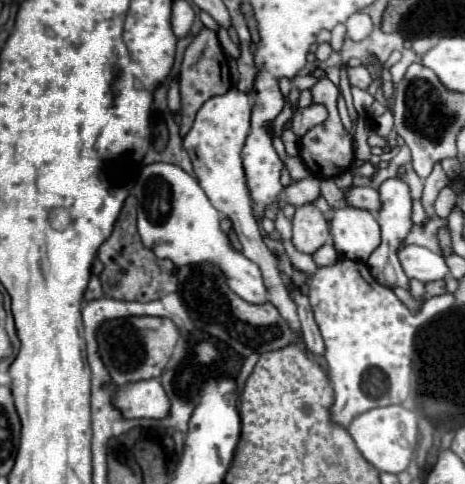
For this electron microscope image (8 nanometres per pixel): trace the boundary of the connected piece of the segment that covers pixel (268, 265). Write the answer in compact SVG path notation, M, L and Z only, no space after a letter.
M229 88L225 94L213 96L201 106L191 130L185 136L185 150L193 162L193 170L203 192L207 194L211 204L233 222L233 228L243 246L243 254L261 268L265 286L269 290L269 300L277 306L277 310L283 314L289 326L293 330L299 330L295 302L291 302L291 298L287 298L287 290L283 290L283 280L279 278L275 256L263 244L259 224L253 216L253 204L247 190L247 178L243 172L243 158L241 158L241 150L245 146L249 128L251 128L251 100L245 92Z

